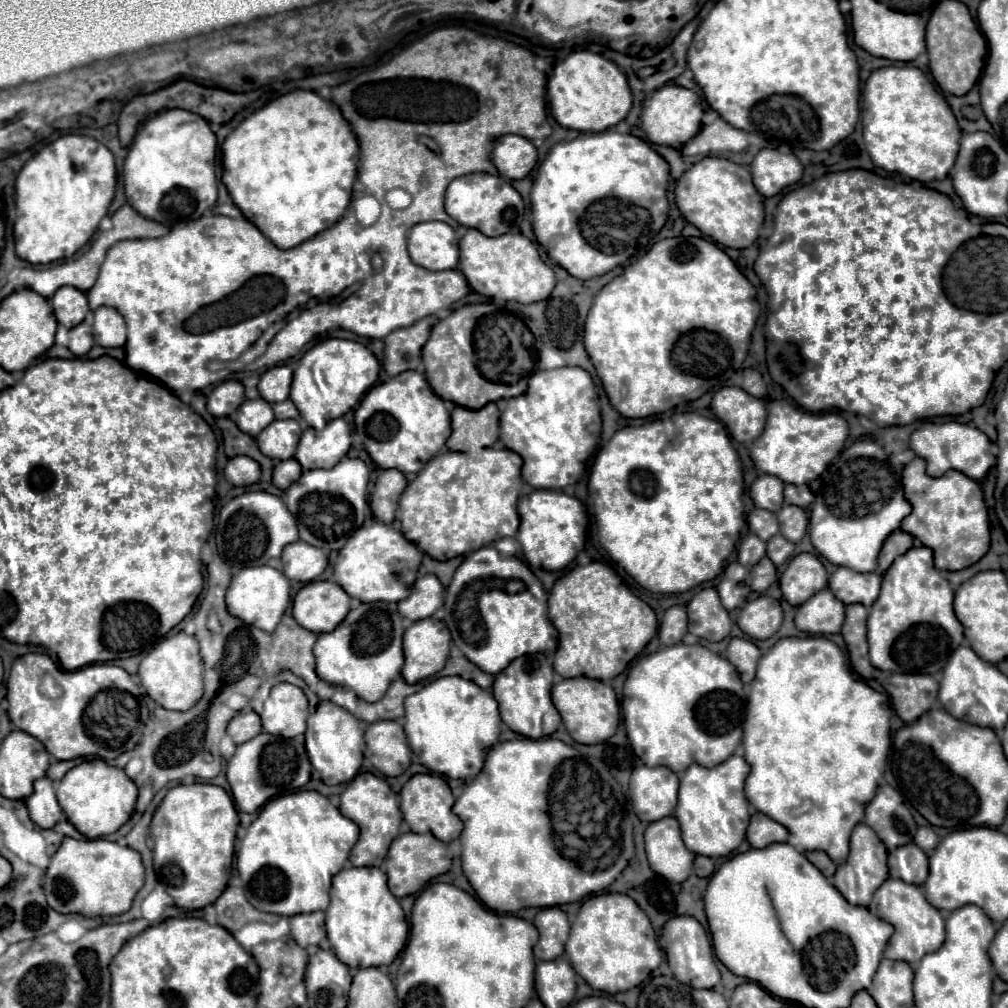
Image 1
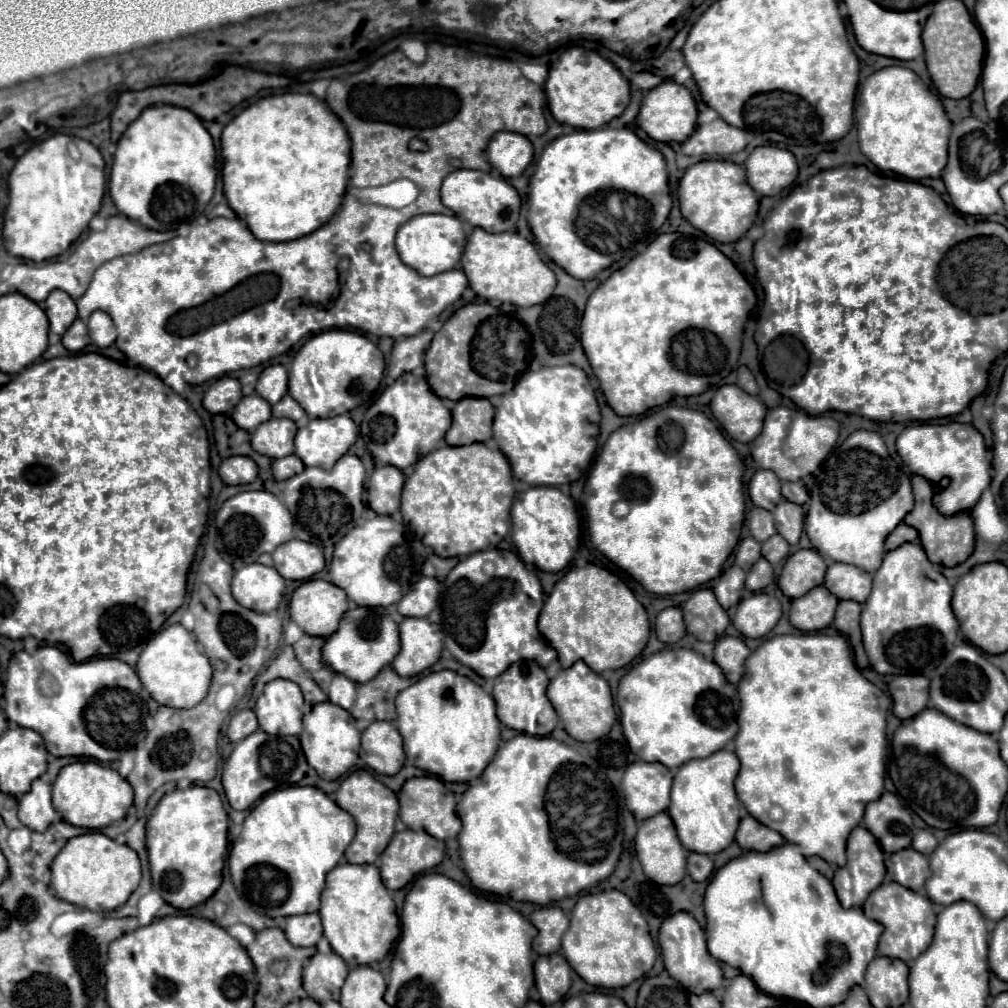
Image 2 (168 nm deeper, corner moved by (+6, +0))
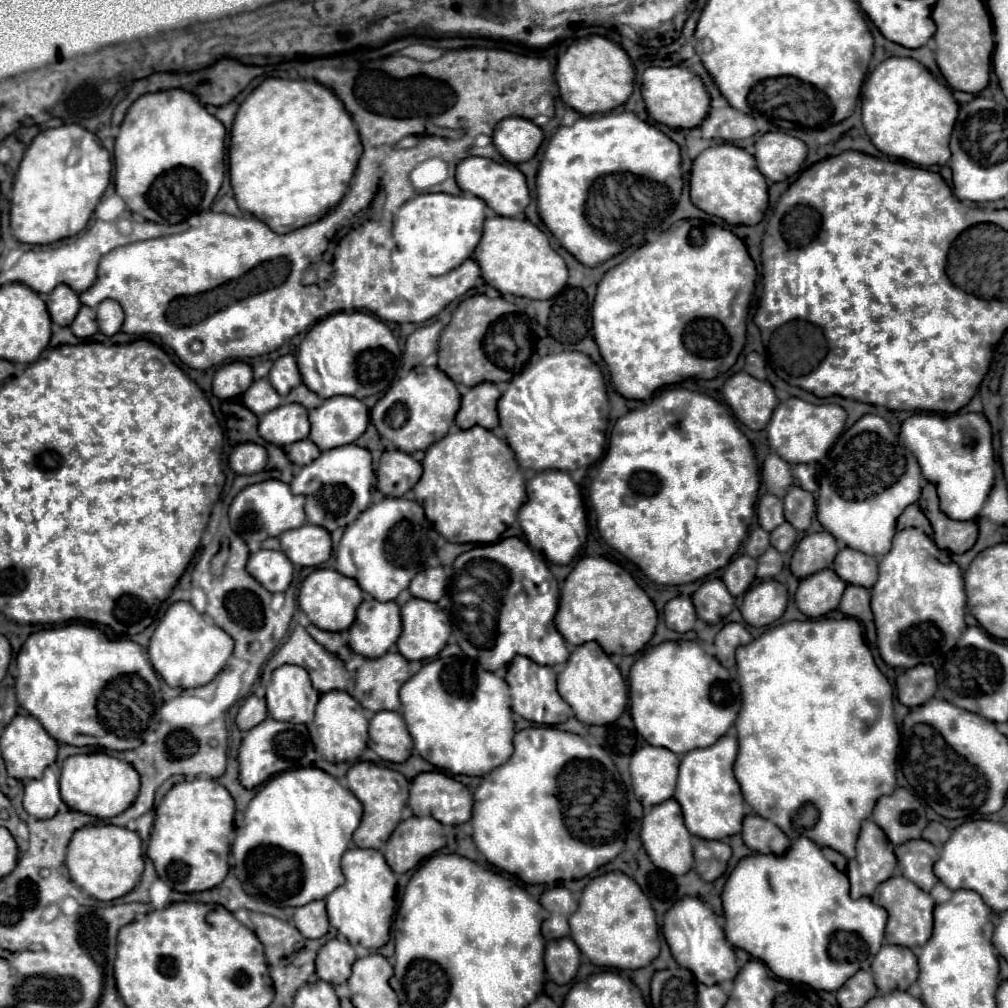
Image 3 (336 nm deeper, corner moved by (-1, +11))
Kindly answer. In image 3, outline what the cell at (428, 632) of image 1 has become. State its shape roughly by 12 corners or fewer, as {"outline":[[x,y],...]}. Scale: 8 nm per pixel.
{"outline":[[430,601],[402,607],[398,651],[436,657],[450,637],[448,615]]}

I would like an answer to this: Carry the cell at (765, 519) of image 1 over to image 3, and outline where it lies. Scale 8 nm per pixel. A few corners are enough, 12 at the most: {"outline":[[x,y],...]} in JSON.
{"outline":[[764,495],[758,501],[758,523],[772,531],[784,523],[782,499]]}

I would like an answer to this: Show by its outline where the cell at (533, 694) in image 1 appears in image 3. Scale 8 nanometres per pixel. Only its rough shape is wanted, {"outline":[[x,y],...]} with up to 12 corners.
{"outline":[[520,655],[504,679],[520,717],[558,725],[572,715],[556,673]]}

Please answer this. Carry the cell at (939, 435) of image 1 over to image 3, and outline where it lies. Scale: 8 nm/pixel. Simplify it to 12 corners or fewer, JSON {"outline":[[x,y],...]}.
{"outline":[[916,413],[902,443],[940,509],[976,519],[994,485],[982,413]]}

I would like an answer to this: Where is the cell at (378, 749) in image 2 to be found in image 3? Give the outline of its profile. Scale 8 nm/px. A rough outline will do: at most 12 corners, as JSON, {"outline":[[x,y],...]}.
{"outline":[[396,711],[372,717],[372,751],[384,761],[404,763],[412,737]]}

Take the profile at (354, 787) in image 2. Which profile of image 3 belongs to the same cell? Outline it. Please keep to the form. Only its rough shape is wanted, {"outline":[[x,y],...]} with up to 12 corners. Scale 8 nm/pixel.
{"outline":[[368,761],[346,773],[364,805],[360,849],[384,849],[408,801],[402,773]]}

